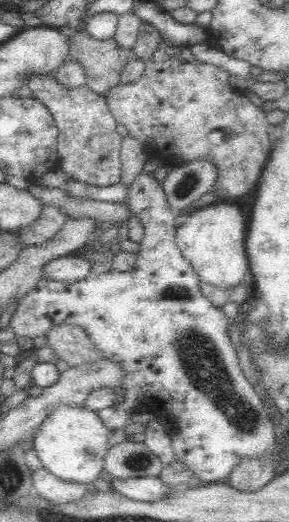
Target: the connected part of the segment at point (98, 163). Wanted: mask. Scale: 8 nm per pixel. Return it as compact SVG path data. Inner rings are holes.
M31 73L25 85L34 93L35 98L46 101L48 111L60 131L58 136L59 166L69 177L95 185L108 187L120 182L122 175L121 147L123 137L117 133L118 122L108 109L106 96L91 91L86 85L67 89L57 81L54 73L39 75Z

